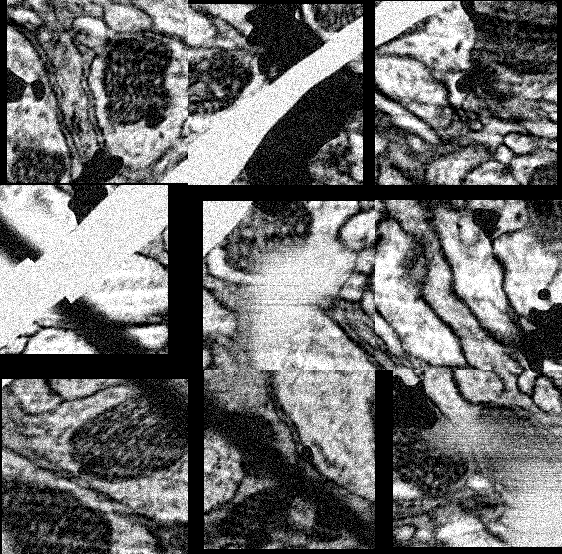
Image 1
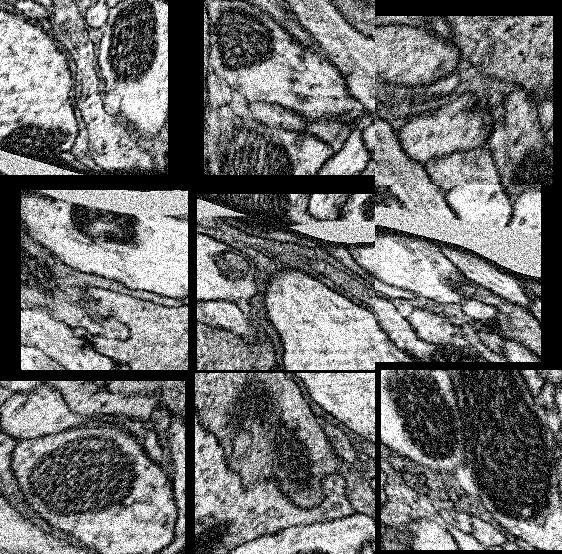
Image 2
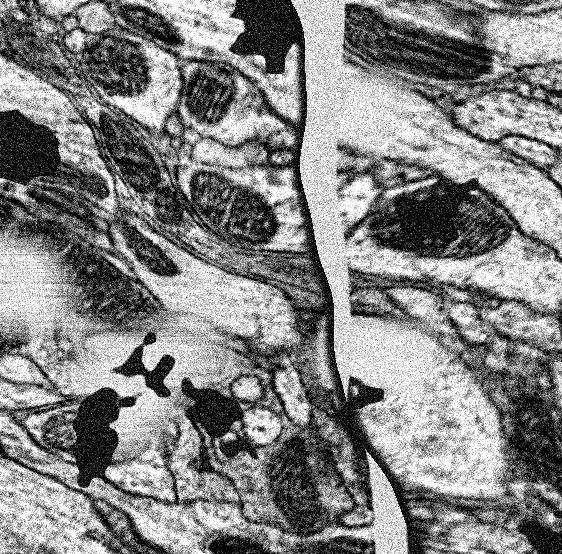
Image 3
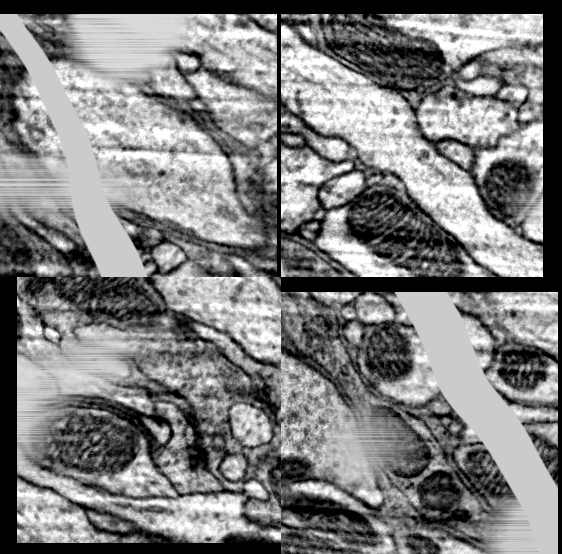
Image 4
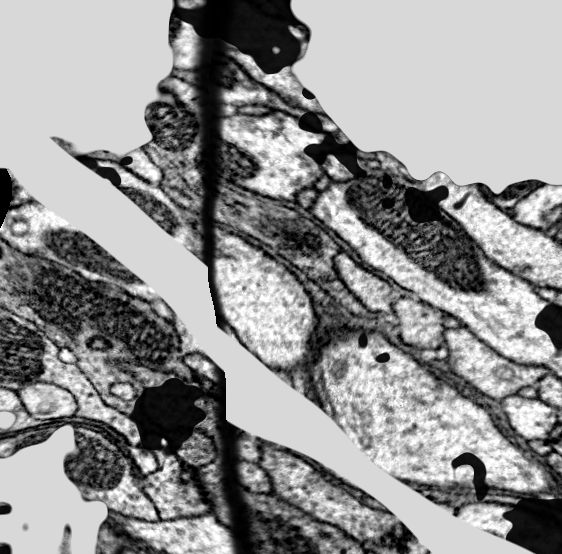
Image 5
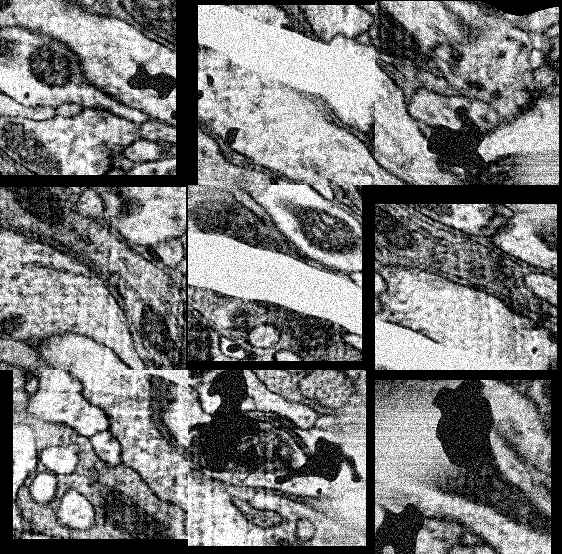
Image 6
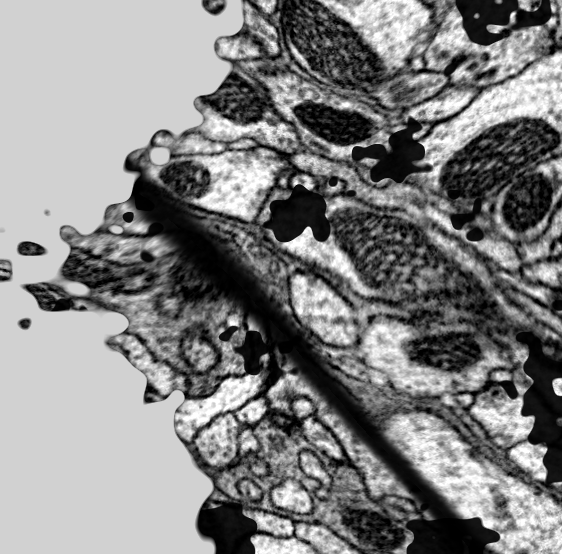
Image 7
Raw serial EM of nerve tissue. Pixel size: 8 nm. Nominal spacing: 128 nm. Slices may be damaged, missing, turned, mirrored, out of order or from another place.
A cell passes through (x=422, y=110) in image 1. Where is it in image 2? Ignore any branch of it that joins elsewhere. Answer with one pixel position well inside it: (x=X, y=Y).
(x=405, y=55)

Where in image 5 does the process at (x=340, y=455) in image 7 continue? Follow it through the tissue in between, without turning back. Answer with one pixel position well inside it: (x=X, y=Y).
(x=250, y=477)

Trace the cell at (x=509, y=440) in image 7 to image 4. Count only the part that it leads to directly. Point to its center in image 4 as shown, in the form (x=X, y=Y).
(x=239, y=112)

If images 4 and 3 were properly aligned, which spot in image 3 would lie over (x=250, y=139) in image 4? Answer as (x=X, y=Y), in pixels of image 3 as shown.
(x=526, y=383)

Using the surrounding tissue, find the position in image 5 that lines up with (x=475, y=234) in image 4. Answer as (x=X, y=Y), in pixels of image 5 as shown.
(x=472, y=218)

